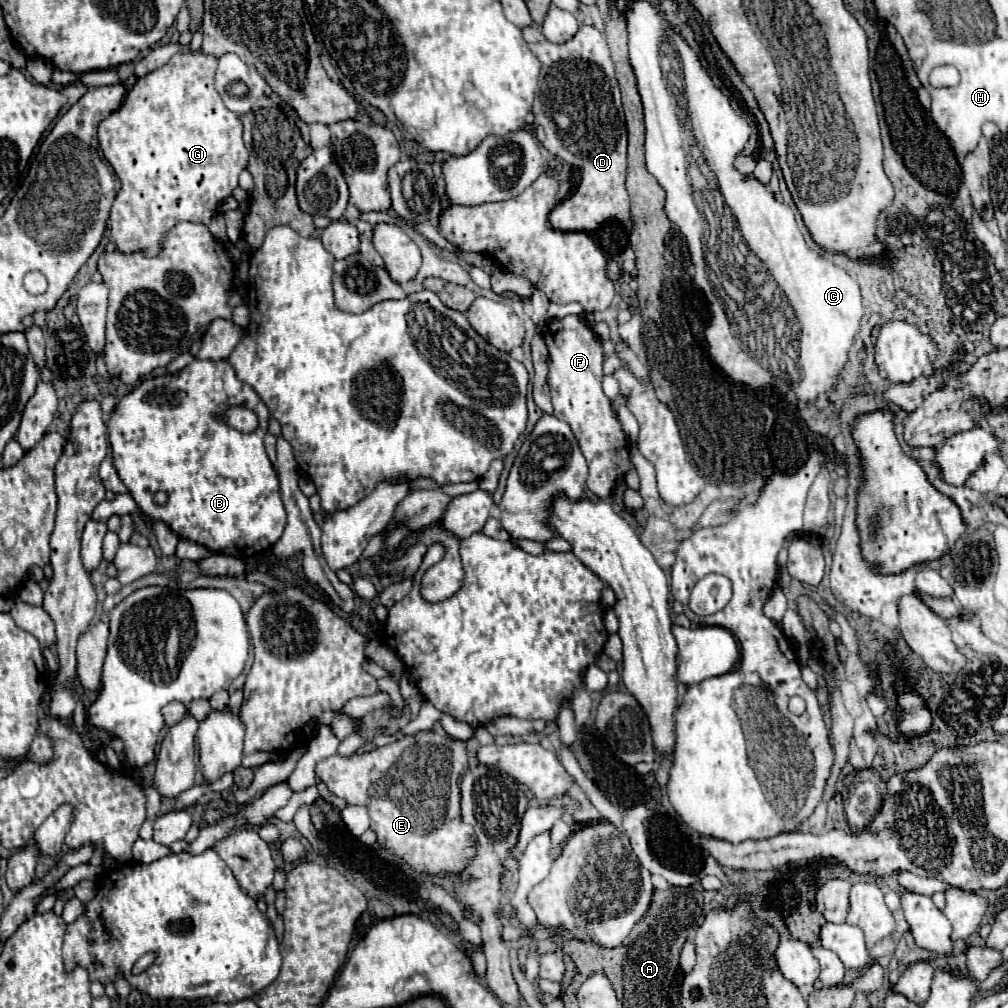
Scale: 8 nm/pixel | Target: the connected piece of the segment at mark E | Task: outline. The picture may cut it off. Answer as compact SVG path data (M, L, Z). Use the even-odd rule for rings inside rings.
M424 731L418 735L404 735L394 743L366 753L352 753L346 757L336 753L326 757L316 765L316 777L326 783L330 793L342 797L348 805L364 805L370 813L370 827L376 831L378 843L408 861L410 867L432 875L456 875L476 855L476 835L460 821L460 777L466 769L468 753L464 741Z

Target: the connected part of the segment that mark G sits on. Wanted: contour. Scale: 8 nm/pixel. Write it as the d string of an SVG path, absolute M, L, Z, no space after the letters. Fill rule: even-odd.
M180 51L176 55L170 57L170 61L154 71L150 71L148 75L144 77L138 77L136 85L132 89L128 89L126 93L126 99L124 103L120 105L120 109L116 109L110 117L106 117L100 125L98 125L98 139L100 139L100 149L104 153L104 159L114 167L122 187L112 203L112 209L110 209L110 241L116 245L116 251L118 253L124 253L124 255L130 255L130 253L142 253L144 257L156 257L160 251L162 251L162 245L164 245L164 239L166 239L166 233L182 223L182 221L192 221L192 223L204 223L208 225L212 221L212 217L218 213L218 207L222 205L222 201L232 195L232 191L238 187L238 175L240 171L246 167L246 161L248 161L248 149L244 147L244 141L242 141L242 123L240 123L240 117L230 111L220 93L216 91L214 87L214 73L216 73L216 65L218 65L218 59L214 55L208 55L204 51Z

